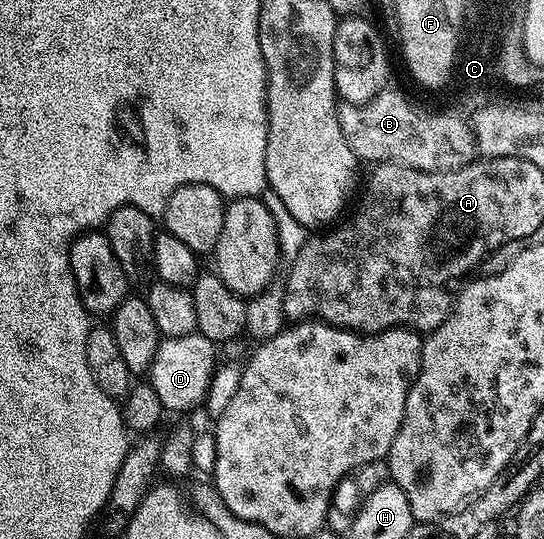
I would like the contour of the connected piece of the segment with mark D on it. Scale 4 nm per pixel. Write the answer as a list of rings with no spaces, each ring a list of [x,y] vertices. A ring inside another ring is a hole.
[[[198,332],[189,336],[163,338],[160,341],[157,356],[153,356],[153,364],[149,371],[149,385],[153,392],[157,392],[164,411],[191,410],[194,406],[204,405],[207,389],[217,365],[215,350],[216,343],[210,342],[204,334]]]

